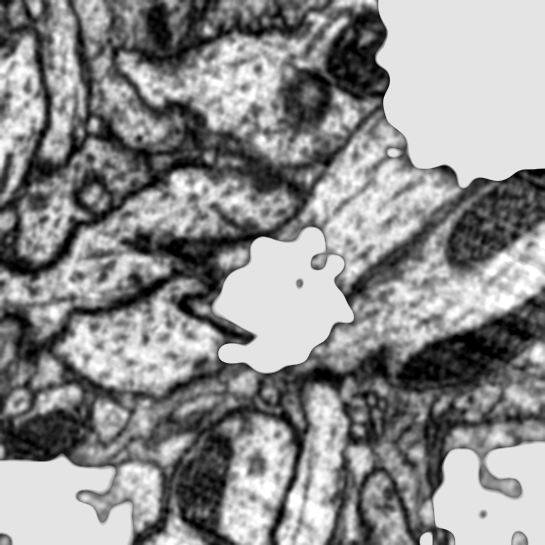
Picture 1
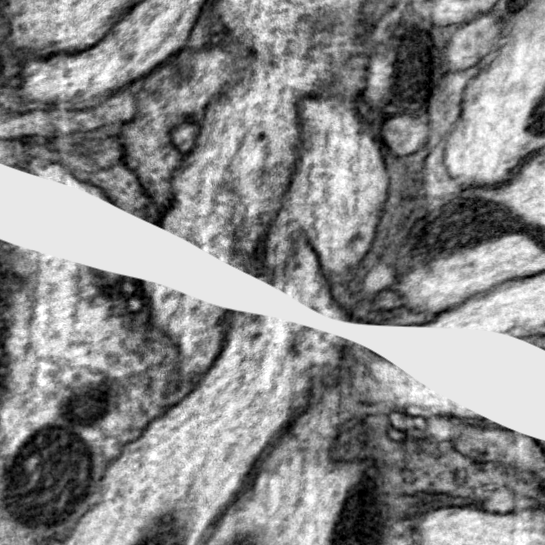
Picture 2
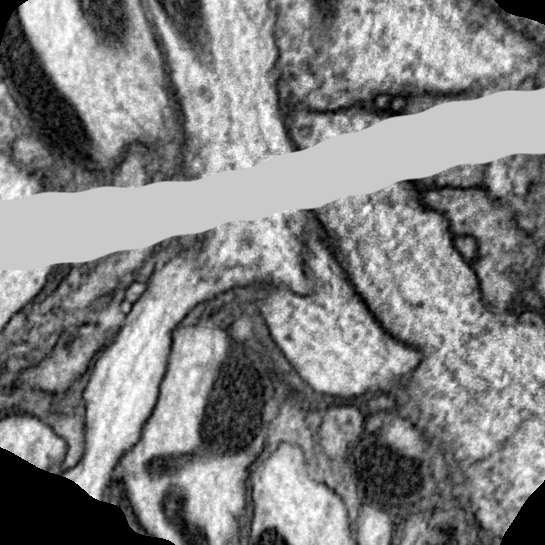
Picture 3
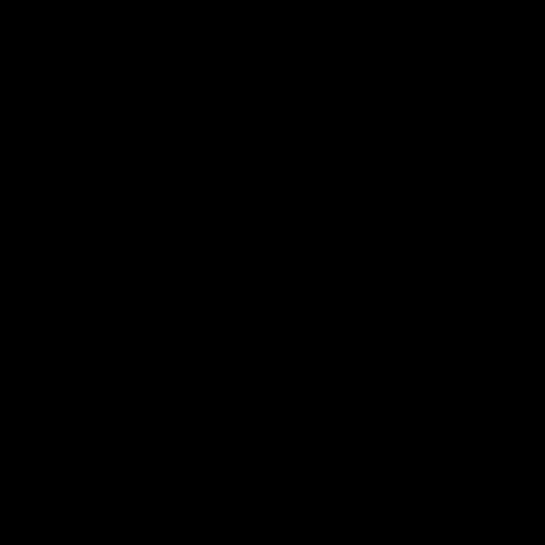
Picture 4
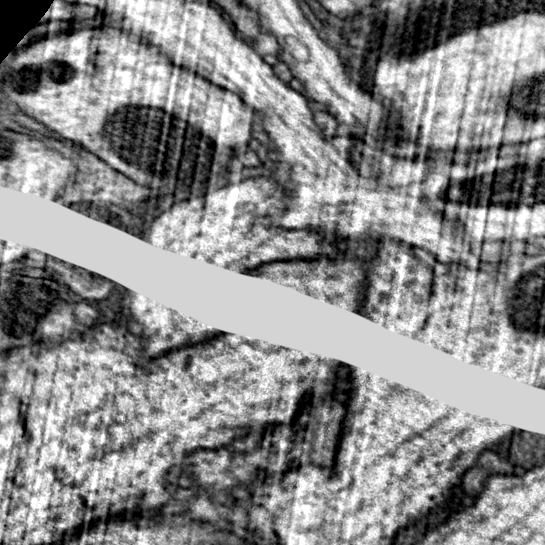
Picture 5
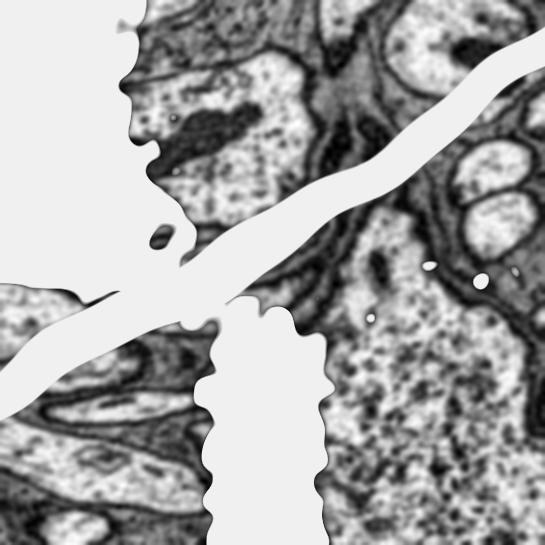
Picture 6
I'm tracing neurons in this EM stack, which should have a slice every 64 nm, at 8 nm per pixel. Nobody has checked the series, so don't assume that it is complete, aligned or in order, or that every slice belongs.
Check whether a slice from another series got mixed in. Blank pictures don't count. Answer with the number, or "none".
6

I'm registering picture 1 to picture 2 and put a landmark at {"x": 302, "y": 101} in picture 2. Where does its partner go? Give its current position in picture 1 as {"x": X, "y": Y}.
{"x": 73, "y": 318}

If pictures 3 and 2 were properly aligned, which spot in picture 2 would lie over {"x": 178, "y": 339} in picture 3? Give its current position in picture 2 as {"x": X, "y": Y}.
{"x": 432, "y": 311}

